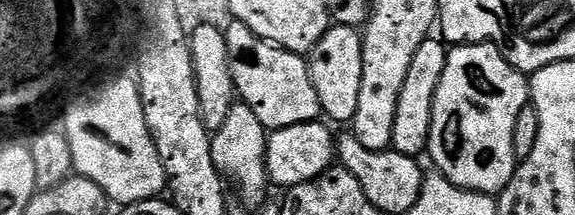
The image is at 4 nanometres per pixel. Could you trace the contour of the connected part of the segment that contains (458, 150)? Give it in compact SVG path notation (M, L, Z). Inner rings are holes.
M456 45L448 52L445 71L441 75L441 83L437 87L435 96L435 110L433 111L433 123L431 124L431 134L429 135L429 157L435 160L434 168L443 176L450 179L453 184L462 189L472 189L475 193L485 193L488 195L498 195L502 193L513 179L517 168L515 152L513 151L513 127L517 124L517 115L521 115L523 108L529 103L529 81L518 69L514 69L501 55L501 51L496 45Z

